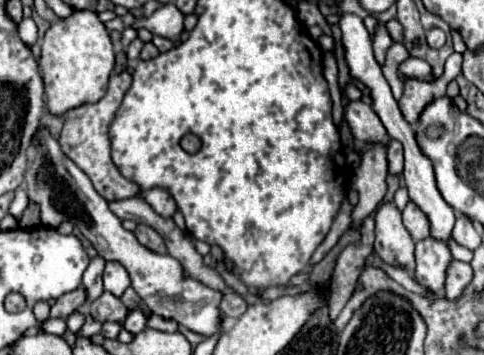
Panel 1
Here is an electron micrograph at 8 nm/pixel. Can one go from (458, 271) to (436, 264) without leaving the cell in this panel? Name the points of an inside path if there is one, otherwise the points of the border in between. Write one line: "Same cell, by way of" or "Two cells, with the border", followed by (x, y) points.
Two cells, with the border (444, 292), (447, 265), (453, 259)

